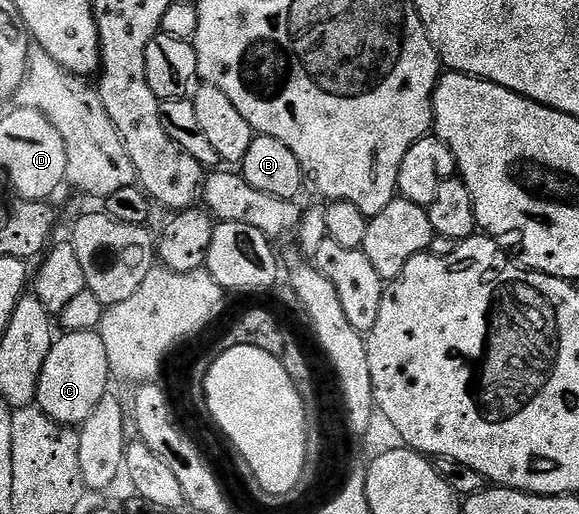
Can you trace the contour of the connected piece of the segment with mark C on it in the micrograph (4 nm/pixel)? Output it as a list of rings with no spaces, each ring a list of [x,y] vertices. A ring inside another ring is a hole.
[[[99,330],[69,331],[61,336],[53,342],[46,365],[42,365],[35,406],[45,411],[55,423],[79,425],[94,413],[94,405],[109,394],[106,345],[102,345]]]

